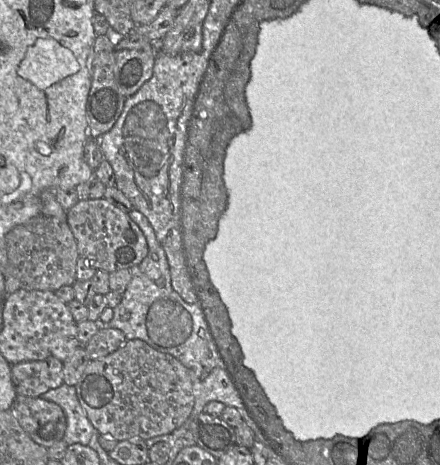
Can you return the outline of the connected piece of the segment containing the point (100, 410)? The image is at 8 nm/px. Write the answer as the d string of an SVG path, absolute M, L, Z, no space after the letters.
M140 339L127 340L113 353L87 365L75 385L78 400L96 430L116 441L149 440L179 428L190 416L194 406L191 377L187 369L174 357L159 352Z

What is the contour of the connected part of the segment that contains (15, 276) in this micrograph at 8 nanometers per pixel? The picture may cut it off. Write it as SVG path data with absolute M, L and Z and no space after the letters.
M38 215L25 223L16 225L6 235L6 256L4 260L6 294L11 294L21 289L54 292L61 286L73 285L77 280L76 265L79 257L77 243L67 221Z

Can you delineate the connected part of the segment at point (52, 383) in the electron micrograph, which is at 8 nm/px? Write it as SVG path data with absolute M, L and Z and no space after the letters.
M55 357L11 365L11 379L17 395L40 397L64 383L63 362Z

